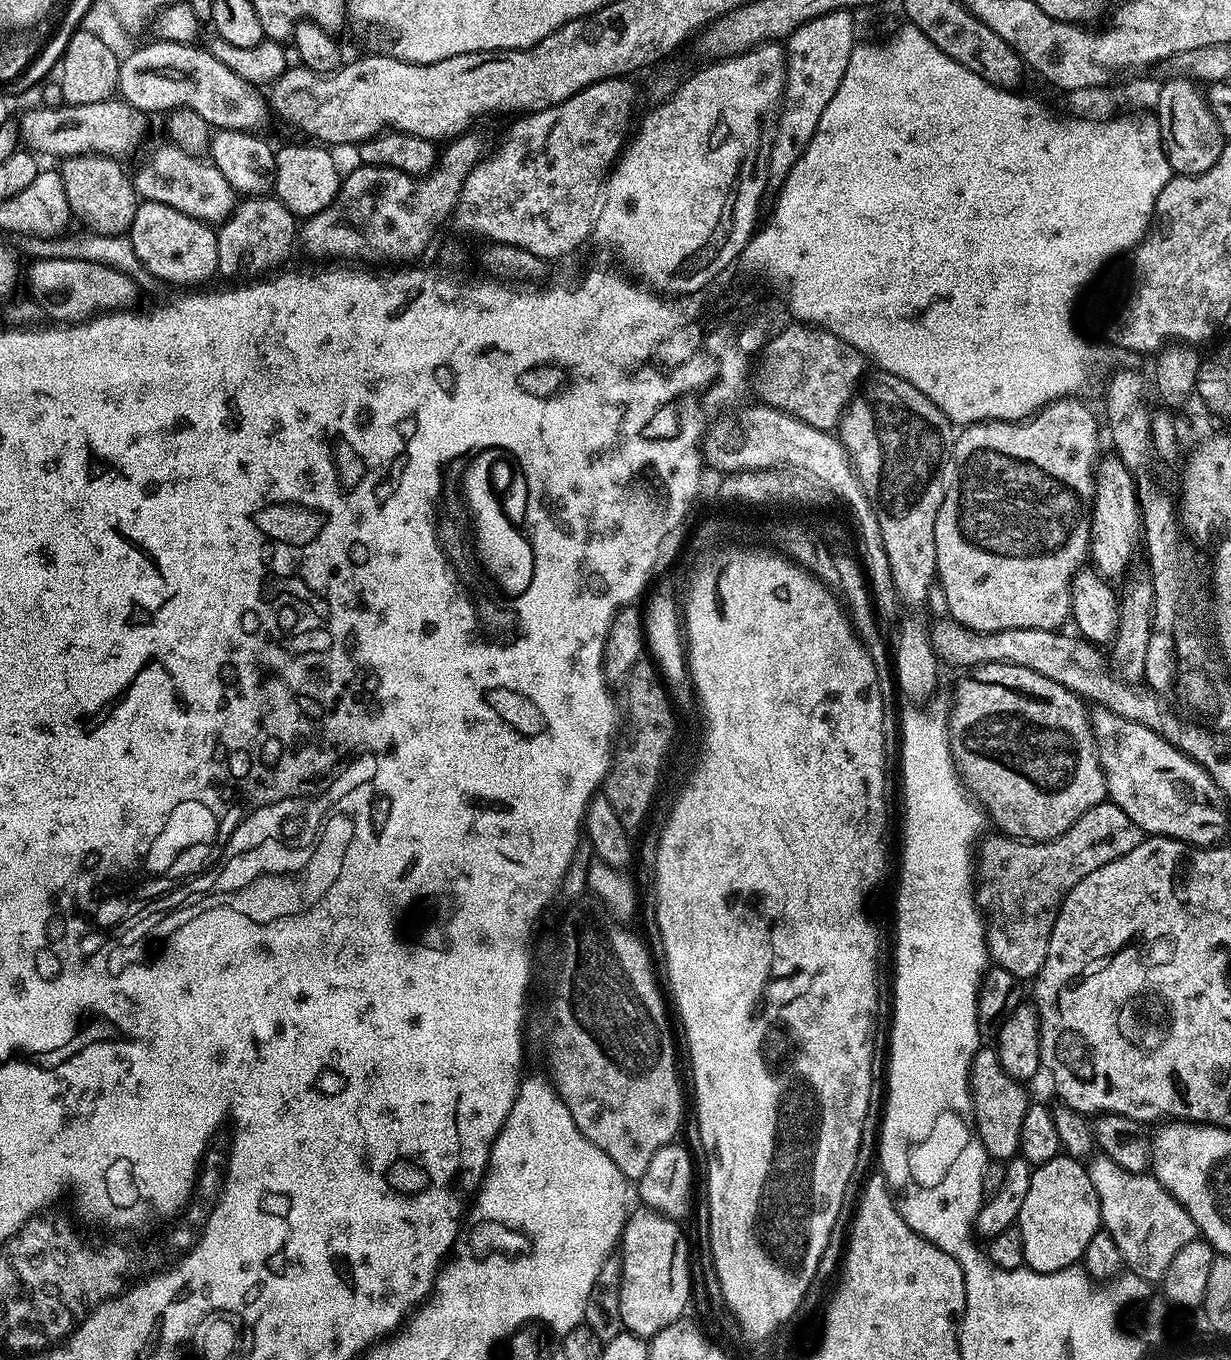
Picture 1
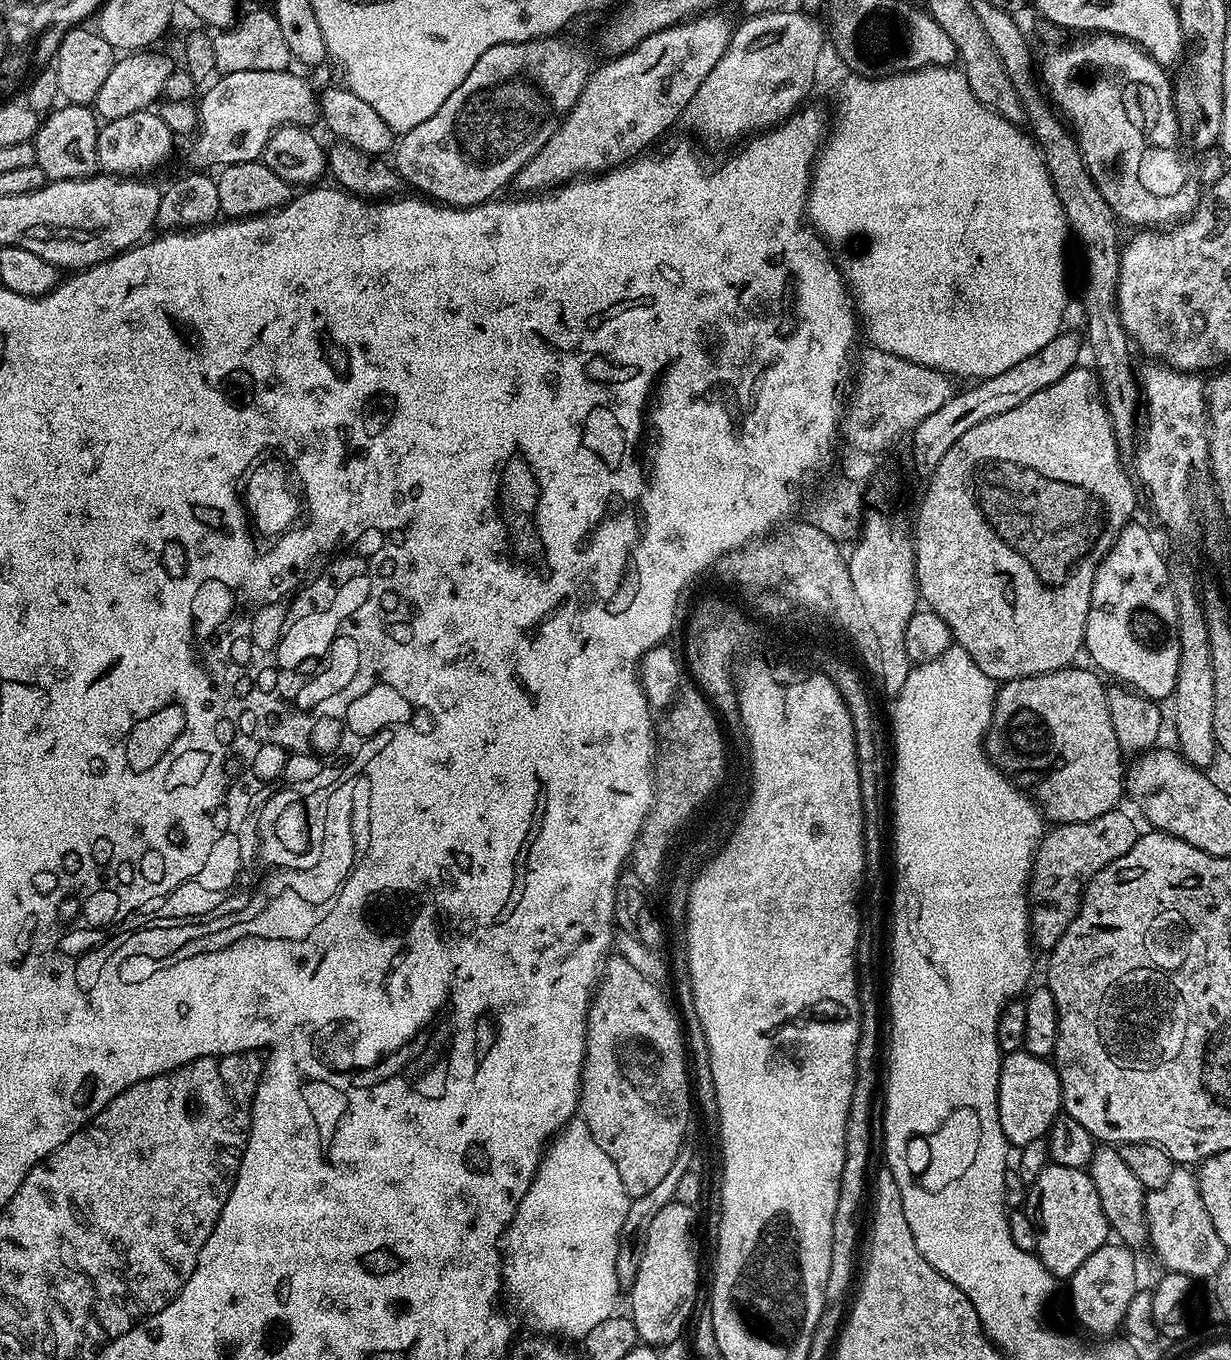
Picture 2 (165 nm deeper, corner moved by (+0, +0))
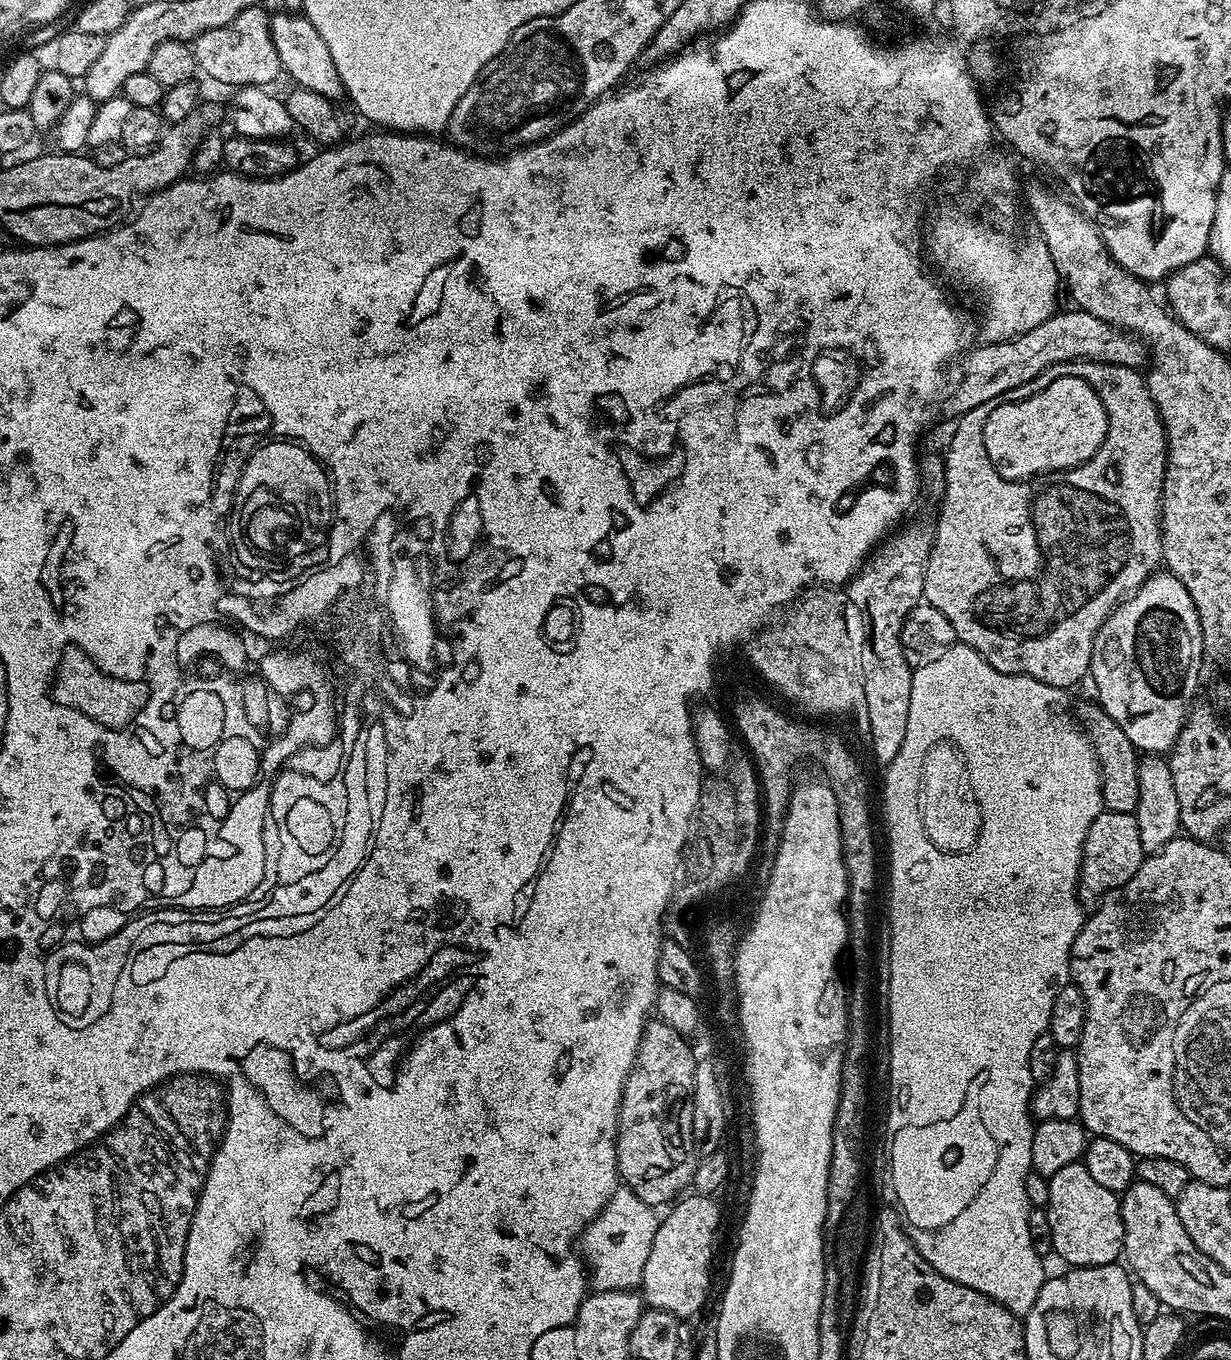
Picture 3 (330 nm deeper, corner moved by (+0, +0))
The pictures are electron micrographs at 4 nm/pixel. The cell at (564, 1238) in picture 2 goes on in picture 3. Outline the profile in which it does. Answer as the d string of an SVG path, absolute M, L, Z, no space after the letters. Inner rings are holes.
M623 1186L617 1187L606 1206L593 1218L578 1237L578 1248L586 1261L590 1280L599 1291L636 1290L642 1282L642 1270L646 1270L646 1258L650 1258L650 1246L654 1246L654 1234L661 1217L657 1209L642 1202Z

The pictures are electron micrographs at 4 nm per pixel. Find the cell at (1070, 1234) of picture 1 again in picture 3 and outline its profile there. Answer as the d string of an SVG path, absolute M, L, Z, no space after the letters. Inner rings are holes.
M1082 1162L1062 1166L1058 1174L1047 1177L1049 1202L1046 1211L1052 1235L1052 1252L1073 1268L1093 1268L1115 1264L1124 1250L1124 1227L1120 1213L1120 1196L1106 1190Z

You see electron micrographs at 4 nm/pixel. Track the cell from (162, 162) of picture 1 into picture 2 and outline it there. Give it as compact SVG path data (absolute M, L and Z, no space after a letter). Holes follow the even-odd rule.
M140 109L134 114L107 121L96 133L99 171L109 176L125 178L152 174L148 172L154 171L159 164L164 164L171 158L172 140L174 134L170 126L166 126L159 113L149 109Z

